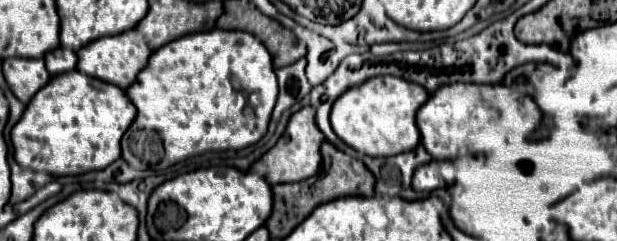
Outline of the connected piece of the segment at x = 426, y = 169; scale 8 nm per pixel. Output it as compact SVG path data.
M433 160L429 164L423 164L415 170L413 176L413 188L419 192L431 192L437 188L449 188L455 184L455 162L451 160Z

